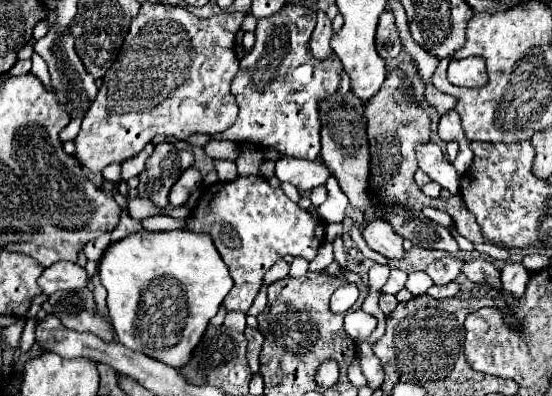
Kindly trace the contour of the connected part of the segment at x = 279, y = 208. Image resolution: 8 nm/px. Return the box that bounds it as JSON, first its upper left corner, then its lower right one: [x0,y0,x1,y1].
[187,175,325,313]

